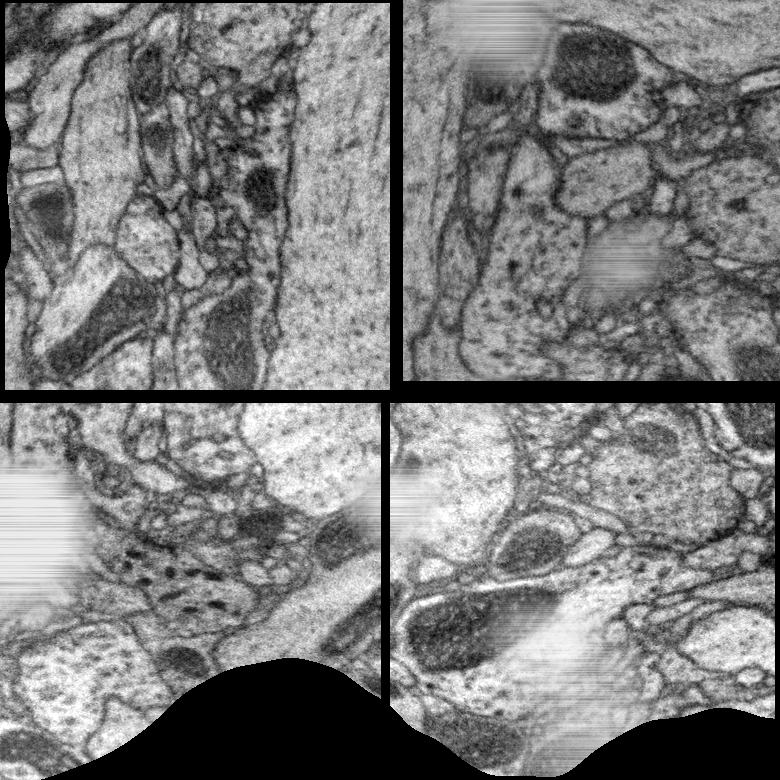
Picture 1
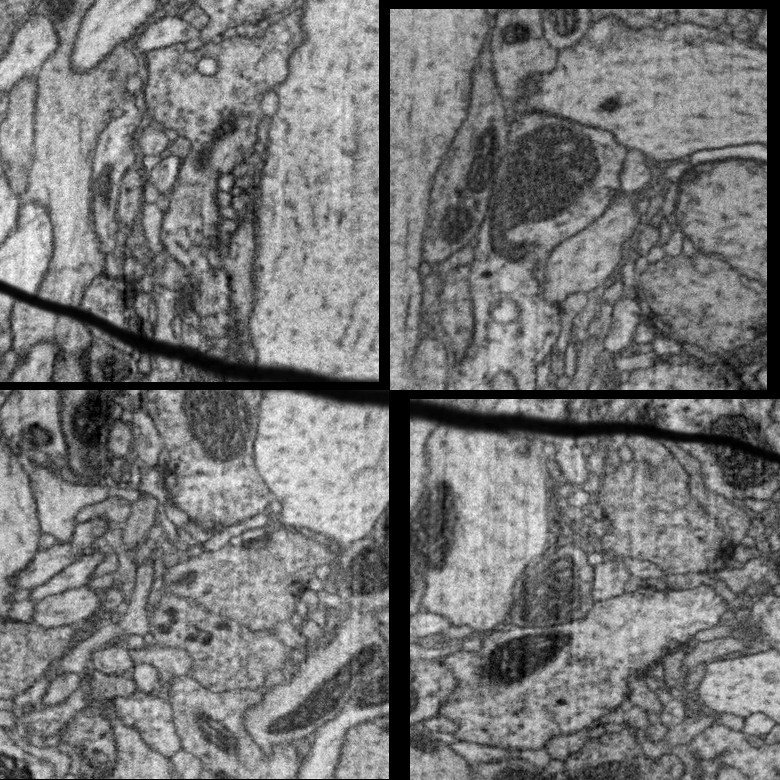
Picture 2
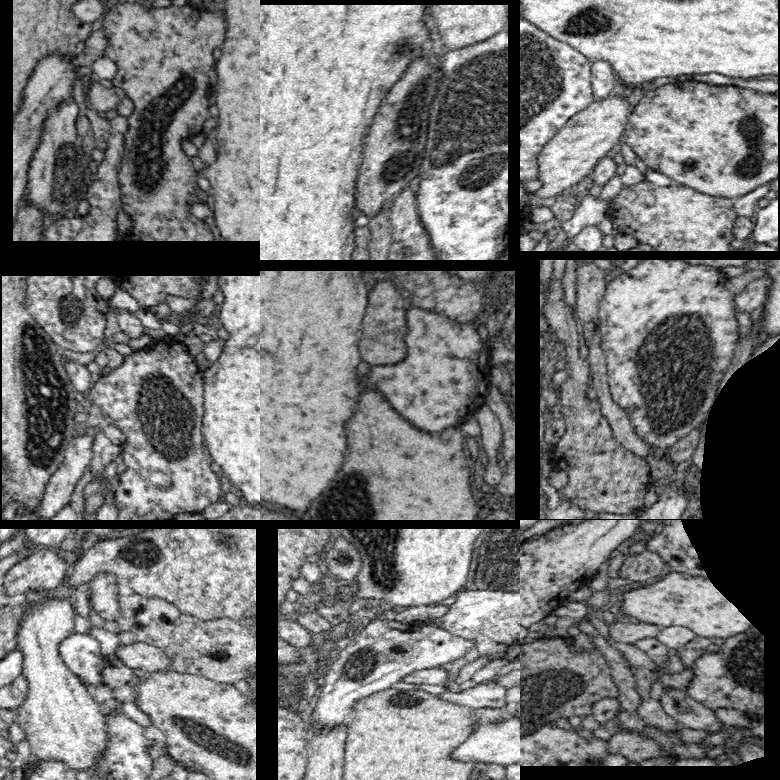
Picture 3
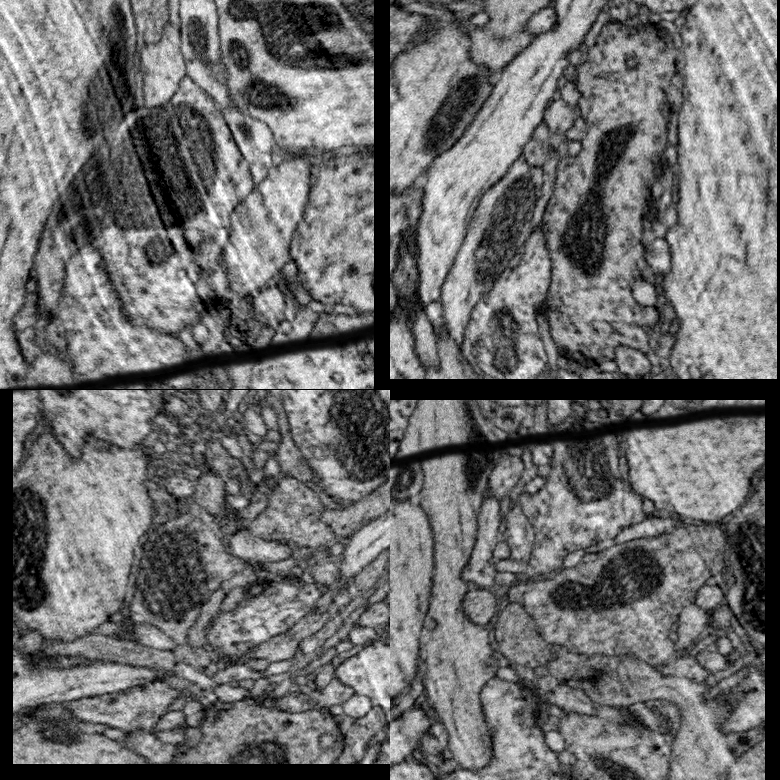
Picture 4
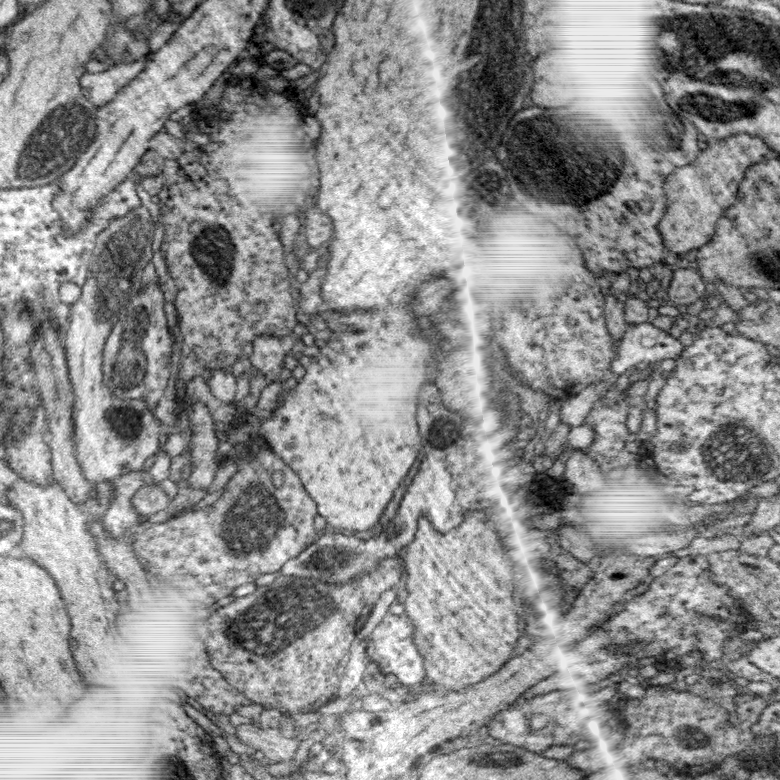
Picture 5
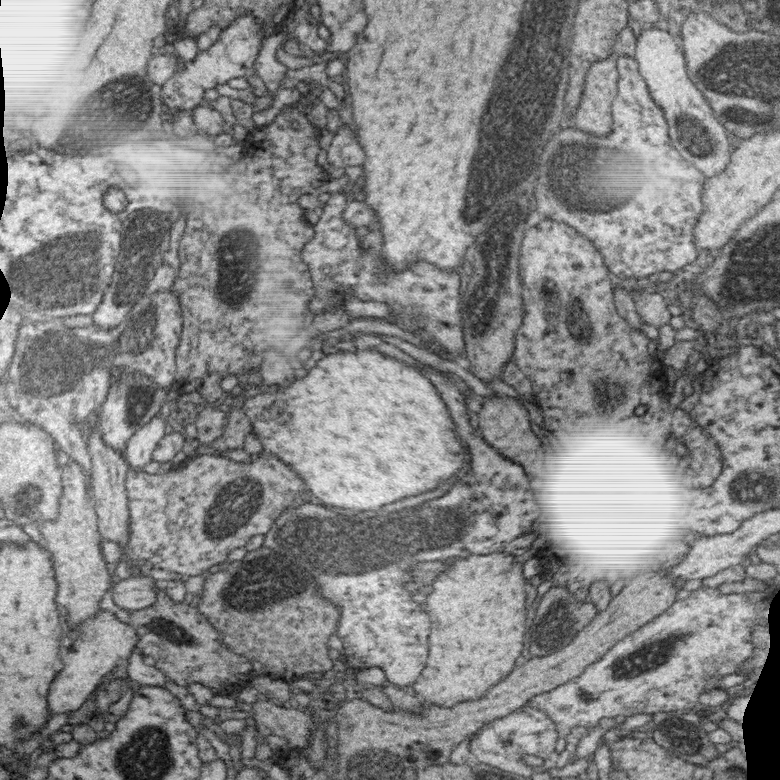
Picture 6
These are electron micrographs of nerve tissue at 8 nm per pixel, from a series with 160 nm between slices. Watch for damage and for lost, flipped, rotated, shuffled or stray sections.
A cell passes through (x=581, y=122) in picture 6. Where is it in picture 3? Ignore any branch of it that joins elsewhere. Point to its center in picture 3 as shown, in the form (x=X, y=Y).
(x=472, y=10)

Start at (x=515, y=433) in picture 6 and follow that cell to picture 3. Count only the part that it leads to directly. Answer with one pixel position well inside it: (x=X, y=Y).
(x=384, y=324)

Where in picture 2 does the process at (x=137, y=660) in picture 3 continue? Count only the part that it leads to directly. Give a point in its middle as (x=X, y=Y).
(x=170, y=661)

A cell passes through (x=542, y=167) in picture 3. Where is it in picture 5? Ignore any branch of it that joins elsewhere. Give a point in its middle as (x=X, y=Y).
(x=694, y=197)

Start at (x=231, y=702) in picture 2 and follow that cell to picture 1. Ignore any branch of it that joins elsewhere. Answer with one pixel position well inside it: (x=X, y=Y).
(x=186, y=659)

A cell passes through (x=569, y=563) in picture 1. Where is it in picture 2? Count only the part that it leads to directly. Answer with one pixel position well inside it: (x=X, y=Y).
(x=610, y=578)

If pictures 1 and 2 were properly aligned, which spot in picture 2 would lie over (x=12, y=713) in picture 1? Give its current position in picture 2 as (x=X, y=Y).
(x=39, y=773)

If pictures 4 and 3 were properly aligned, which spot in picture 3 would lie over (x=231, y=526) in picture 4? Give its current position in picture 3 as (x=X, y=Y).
(x=557, y=496)

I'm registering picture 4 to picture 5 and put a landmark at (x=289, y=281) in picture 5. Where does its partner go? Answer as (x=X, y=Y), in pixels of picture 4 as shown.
(x=666, y=316)

